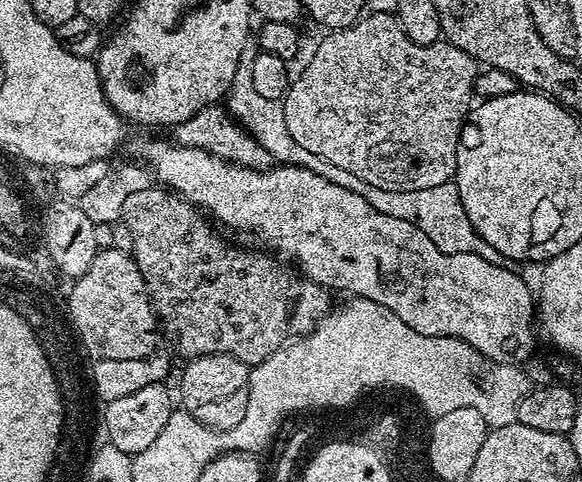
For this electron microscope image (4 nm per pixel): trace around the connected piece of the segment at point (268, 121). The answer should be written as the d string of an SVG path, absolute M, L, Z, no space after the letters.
M250 41L242 45L242 53L238 53L238 69L234 69L234 81L230 85L226 96L226 110L244 128L246 133L258 141L270 157L277 164L286 167L305 167L318 177L326 177L326 181L334 181L334 185L342 185L342 189L350 189L358 193L378 213L386 213L386 217L395 217L401 221L410 221L414 229L422 229L444 255L450 253L474 253L491 263L503 264L502 253L494 249L494 245L486 245L480 234L470 225L470 217L466 217L466 209L462 205L462 197L458 193L455 182L434 185L431 189L410 189L409 191L395 191L394 189L378 189L374 185L366 185L354 173L346 173L346 169L338 169L338 165L330 165L330 161L322 161L322 157L314 157L307 149L302 149L294 137L290 137L290 129L286 129L284 104L279 99L261 97L254 90L254 80L251 78L250 65L254 65L254 57L261 53L259 46Z

